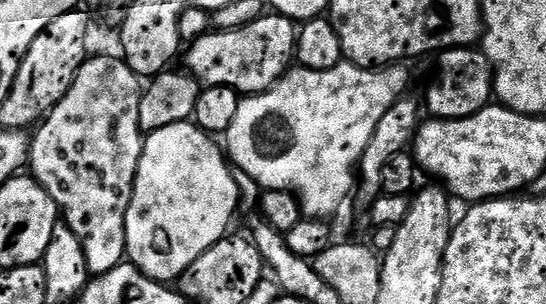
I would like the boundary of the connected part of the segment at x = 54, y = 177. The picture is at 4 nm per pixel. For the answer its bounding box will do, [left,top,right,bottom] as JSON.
[31,55,145,276]

